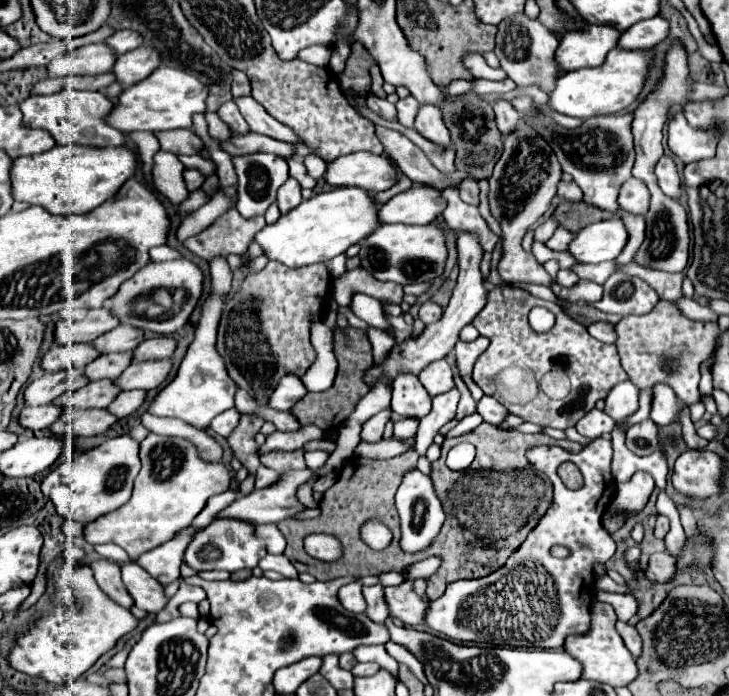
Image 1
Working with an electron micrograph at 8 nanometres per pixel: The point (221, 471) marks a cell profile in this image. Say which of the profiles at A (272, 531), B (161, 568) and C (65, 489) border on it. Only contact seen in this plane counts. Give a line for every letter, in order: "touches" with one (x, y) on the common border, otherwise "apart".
A: apart
B: touches (163, 543)
C: touches (131, 491)

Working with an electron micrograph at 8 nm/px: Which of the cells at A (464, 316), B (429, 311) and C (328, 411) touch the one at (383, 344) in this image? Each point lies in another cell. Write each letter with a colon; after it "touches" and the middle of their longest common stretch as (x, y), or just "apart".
A: touches (387, 357)
B: apart
C: touches (371, 348)

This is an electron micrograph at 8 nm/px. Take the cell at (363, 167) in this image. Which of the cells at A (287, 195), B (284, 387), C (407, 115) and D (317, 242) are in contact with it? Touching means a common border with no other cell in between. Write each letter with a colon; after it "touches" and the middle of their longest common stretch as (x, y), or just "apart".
A: apart
B: apart
C: apart
D: touches (352, 186)

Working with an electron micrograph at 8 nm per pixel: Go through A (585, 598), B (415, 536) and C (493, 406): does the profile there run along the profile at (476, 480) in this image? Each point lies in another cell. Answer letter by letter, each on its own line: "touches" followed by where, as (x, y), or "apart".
A: touches (511, 553)
B: touches (440, 502)
C: touches (489, 423)

